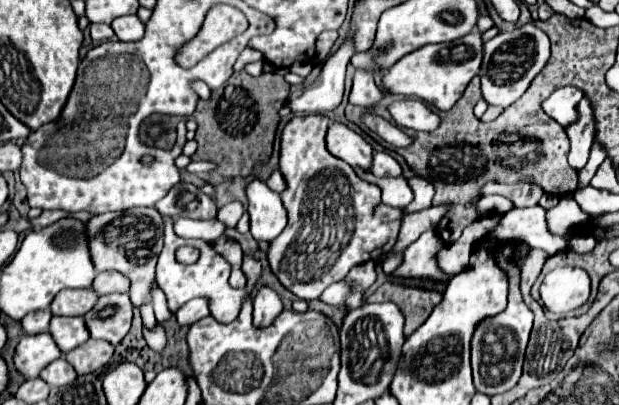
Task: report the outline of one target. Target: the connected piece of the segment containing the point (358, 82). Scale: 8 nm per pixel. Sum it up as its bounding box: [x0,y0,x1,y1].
[349,69,385,107]

